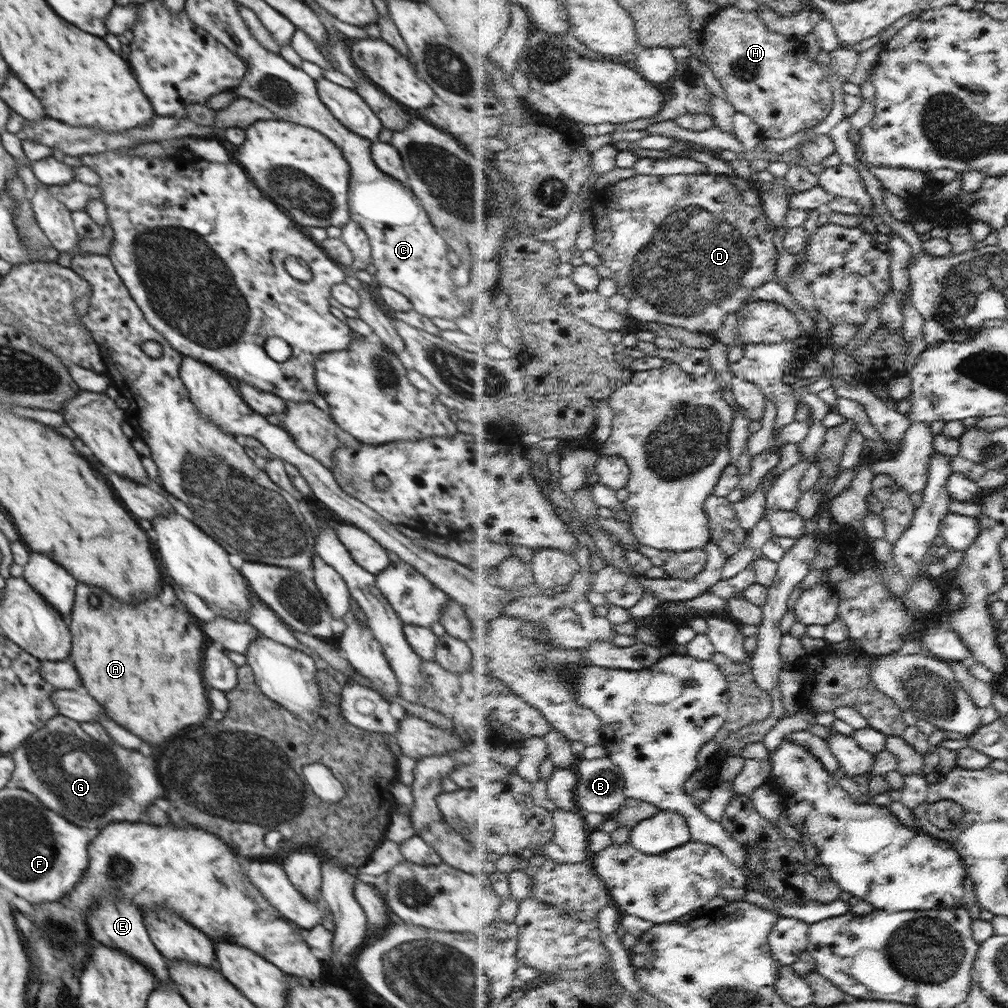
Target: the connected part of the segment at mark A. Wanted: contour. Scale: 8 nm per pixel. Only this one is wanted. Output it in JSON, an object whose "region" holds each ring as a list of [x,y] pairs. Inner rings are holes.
{"region":[[[78,583],[73,609],[68,618],[72,634],[71,660],[77,668],[83,690],[106,706],[108,716],[122,728],[134,732],[148,744],[162,744],[188,726],[202,724],[212,709],[202,684],[202,646],[204,636],[188,612],[162,604],[156,596],[144,604],[122,604],[108,592]]]}

